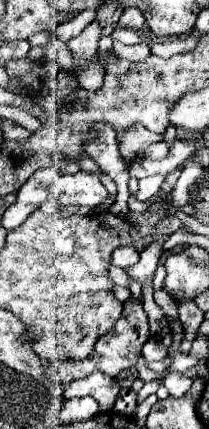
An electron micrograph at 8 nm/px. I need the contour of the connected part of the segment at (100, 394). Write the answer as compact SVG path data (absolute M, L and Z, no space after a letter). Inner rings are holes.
M92 373L92 375L84 377L84 379L76 379L74 383L70 383L66 387L64 397L72 399L72 397L90 395L90 397L94 397L98 401L102 411L108 411L108 409L112 409L118 391L120 391L120 385L118 385L116 379L104 377L102 373Z

